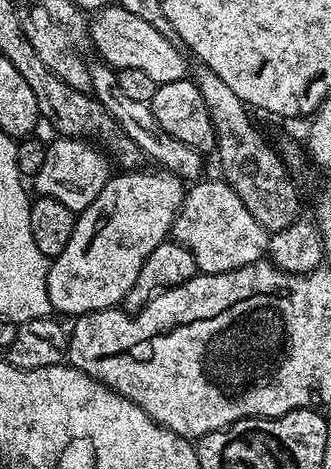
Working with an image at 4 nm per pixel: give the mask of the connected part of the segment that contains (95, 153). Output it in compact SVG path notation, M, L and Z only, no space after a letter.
M59 136L54 140L55 143L46 147L45 162L33 177L33 183L42 197L61 200L65 208L82 212L97 200L101 188L105 188L108 178L112 177L112 163L98 146L82 138Z

